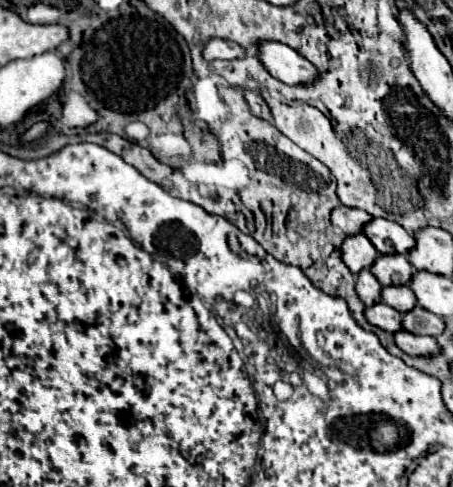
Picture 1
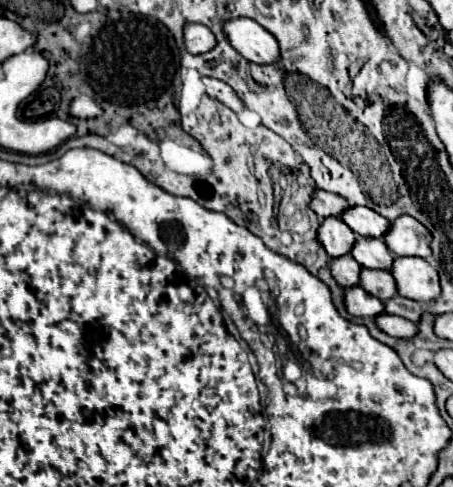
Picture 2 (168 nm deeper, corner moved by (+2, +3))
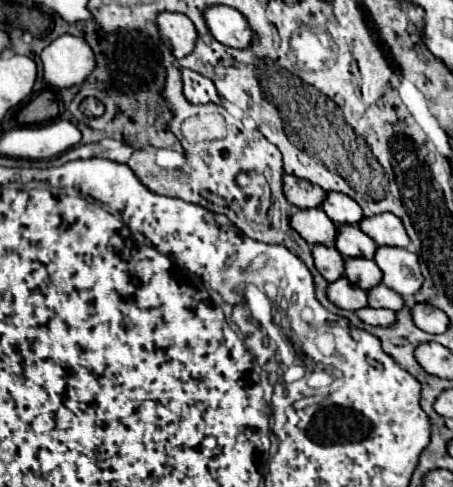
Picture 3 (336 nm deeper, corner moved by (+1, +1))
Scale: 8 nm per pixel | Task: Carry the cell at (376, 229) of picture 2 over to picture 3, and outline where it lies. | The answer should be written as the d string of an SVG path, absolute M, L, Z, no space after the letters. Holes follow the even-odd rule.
M328 192L322 206L320 206L326 216L334 222L334 224L358 224L362 220L362 208L346 194L338 194L338 192Z

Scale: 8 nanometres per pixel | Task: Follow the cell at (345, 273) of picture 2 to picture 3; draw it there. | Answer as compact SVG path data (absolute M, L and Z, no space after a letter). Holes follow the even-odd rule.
M314 244L312 246L312 258L314 258L316 270L328 282L334 282L344 274L344 258L342 258L342 254L338 254L338 250L334 246Z

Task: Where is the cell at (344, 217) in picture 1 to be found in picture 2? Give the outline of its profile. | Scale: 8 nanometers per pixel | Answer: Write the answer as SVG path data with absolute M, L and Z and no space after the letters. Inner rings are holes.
M315 190L313 200L311 200L311 208L317 216L321 218L329 218L329 216L341 216L341 212L345 212L345 208L351 208L349 202L337 194L325 192L325 190Z

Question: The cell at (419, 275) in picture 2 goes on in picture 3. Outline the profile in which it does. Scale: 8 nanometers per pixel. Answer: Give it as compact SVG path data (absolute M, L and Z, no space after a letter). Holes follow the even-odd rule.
M378 246L374 262L382 270L382 284L394 288L394 292L408 296L420 290L424 278L416 254L398 246Z

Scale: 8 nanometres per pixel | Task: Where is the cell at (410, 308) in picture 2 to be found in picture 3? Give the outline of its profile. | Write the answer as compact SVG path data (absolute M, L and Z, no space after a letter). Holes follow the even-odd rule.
M382 284L370 288L366 292L366 296L368 296L368 306L372 306L372 308L390 308L396 312L404 306L402 296L396 294L394 290L390 290L388 286L382 286Z

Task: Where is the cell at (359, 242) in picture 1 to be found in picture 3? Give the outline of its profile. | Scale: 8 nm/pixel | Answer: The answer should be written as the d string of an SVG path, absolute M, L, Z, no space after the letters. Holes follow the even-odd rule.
M322 208L298 210L290 216L290 226L308 242L308 244L324 244L332 246L336 238L336 224L324 214Z

